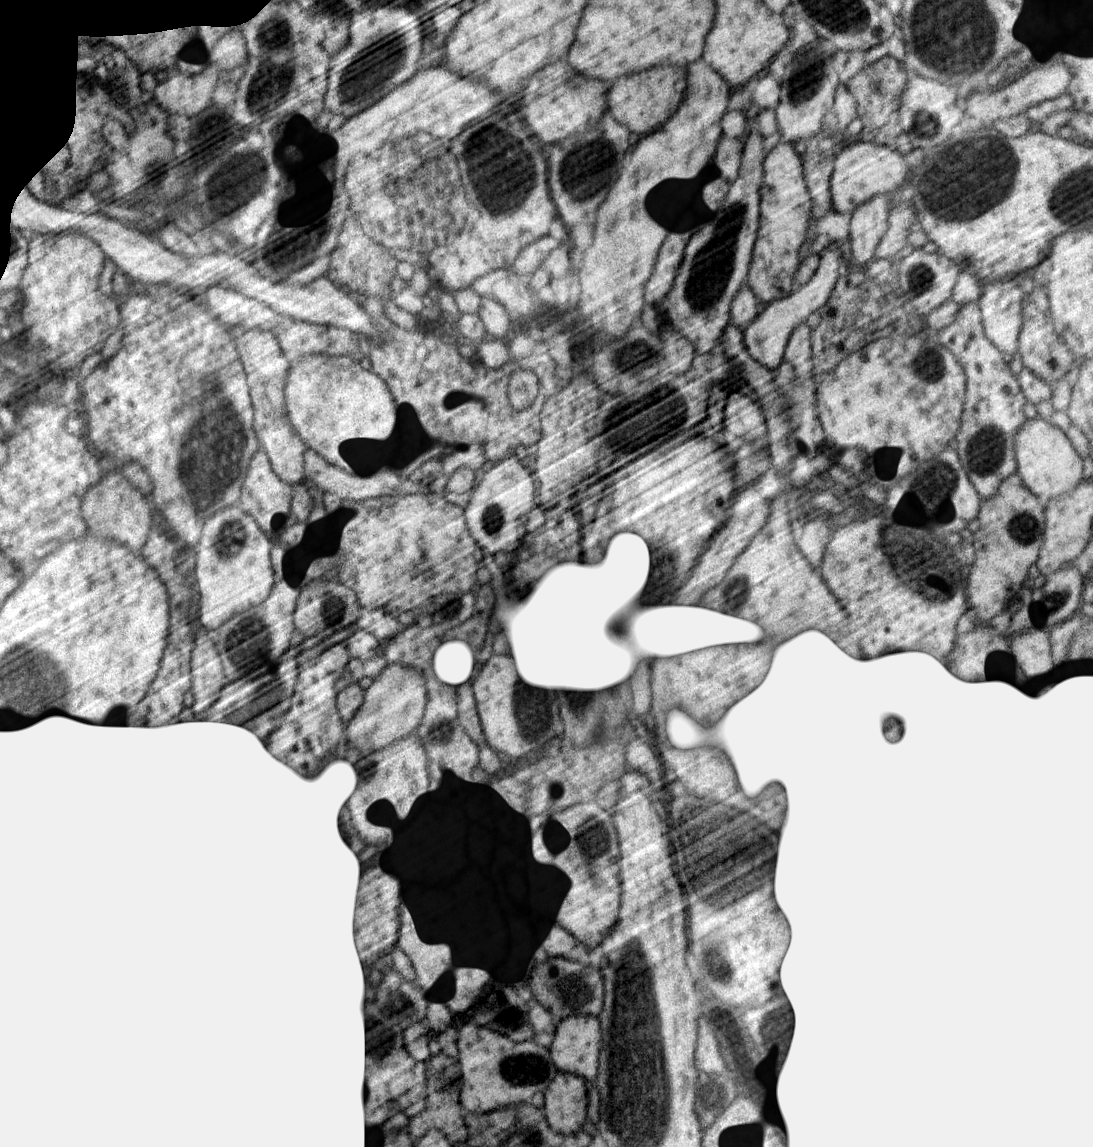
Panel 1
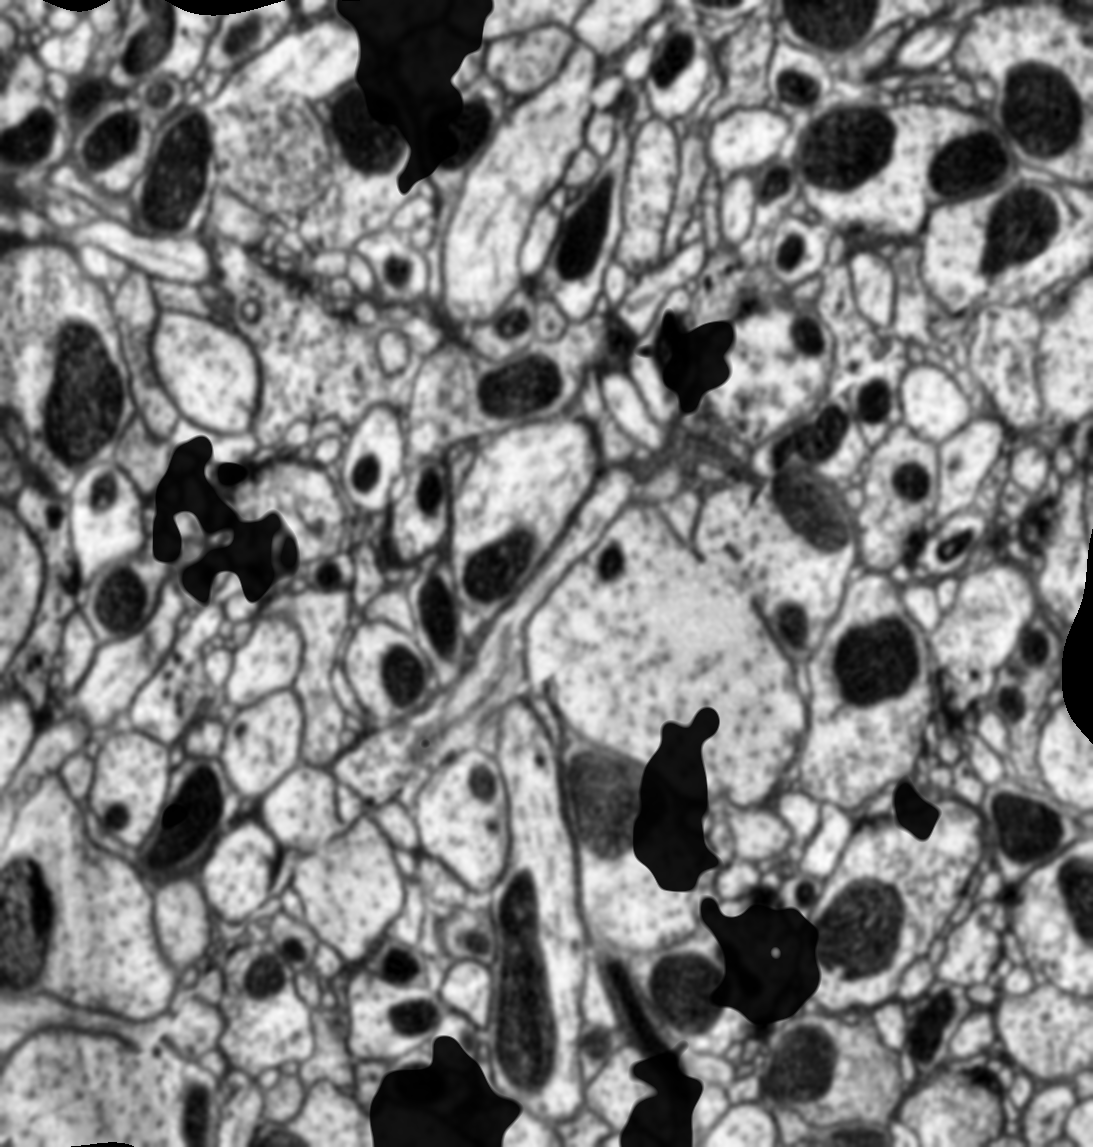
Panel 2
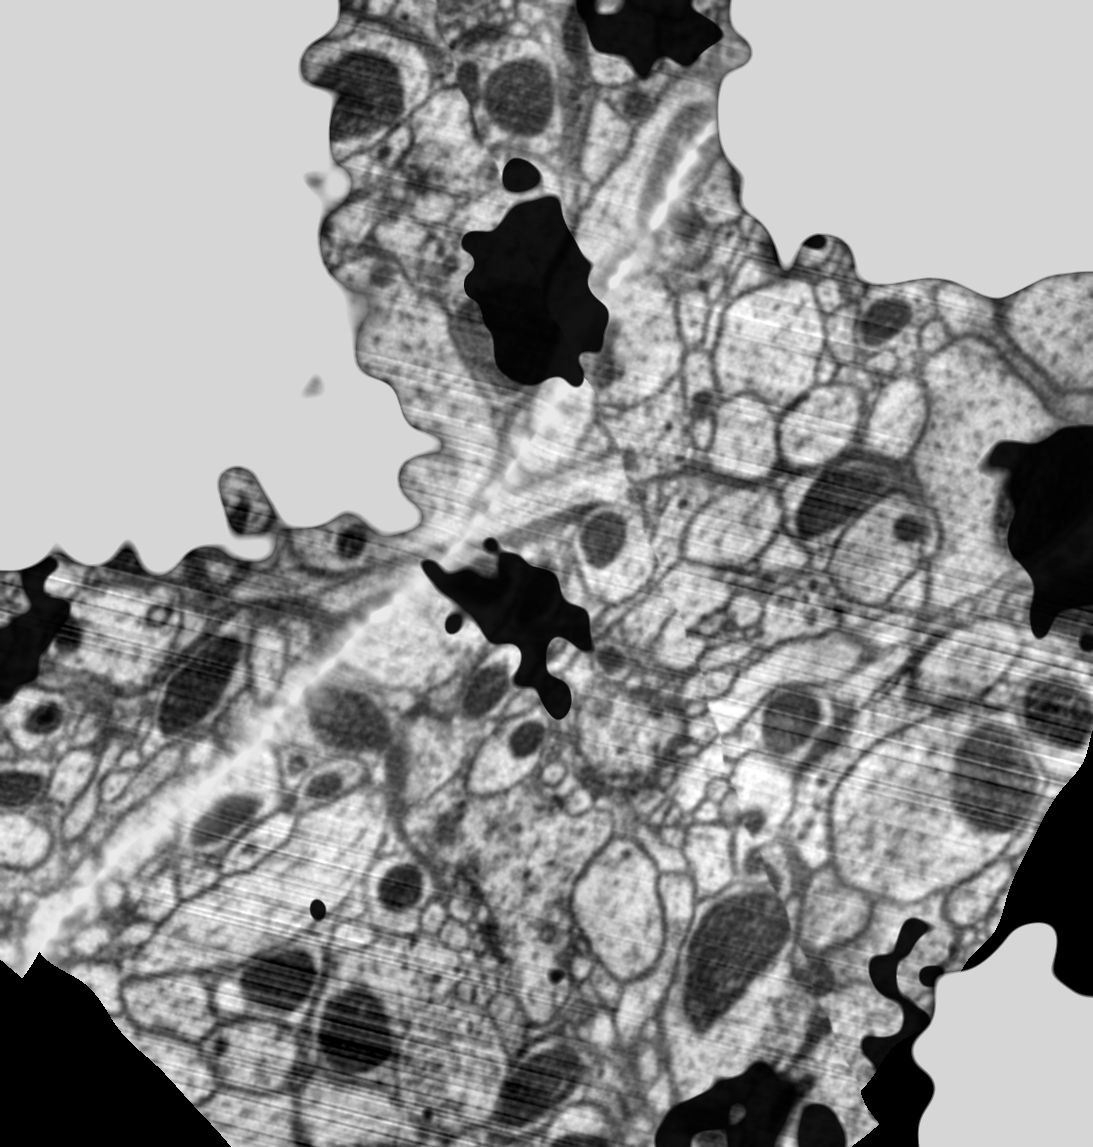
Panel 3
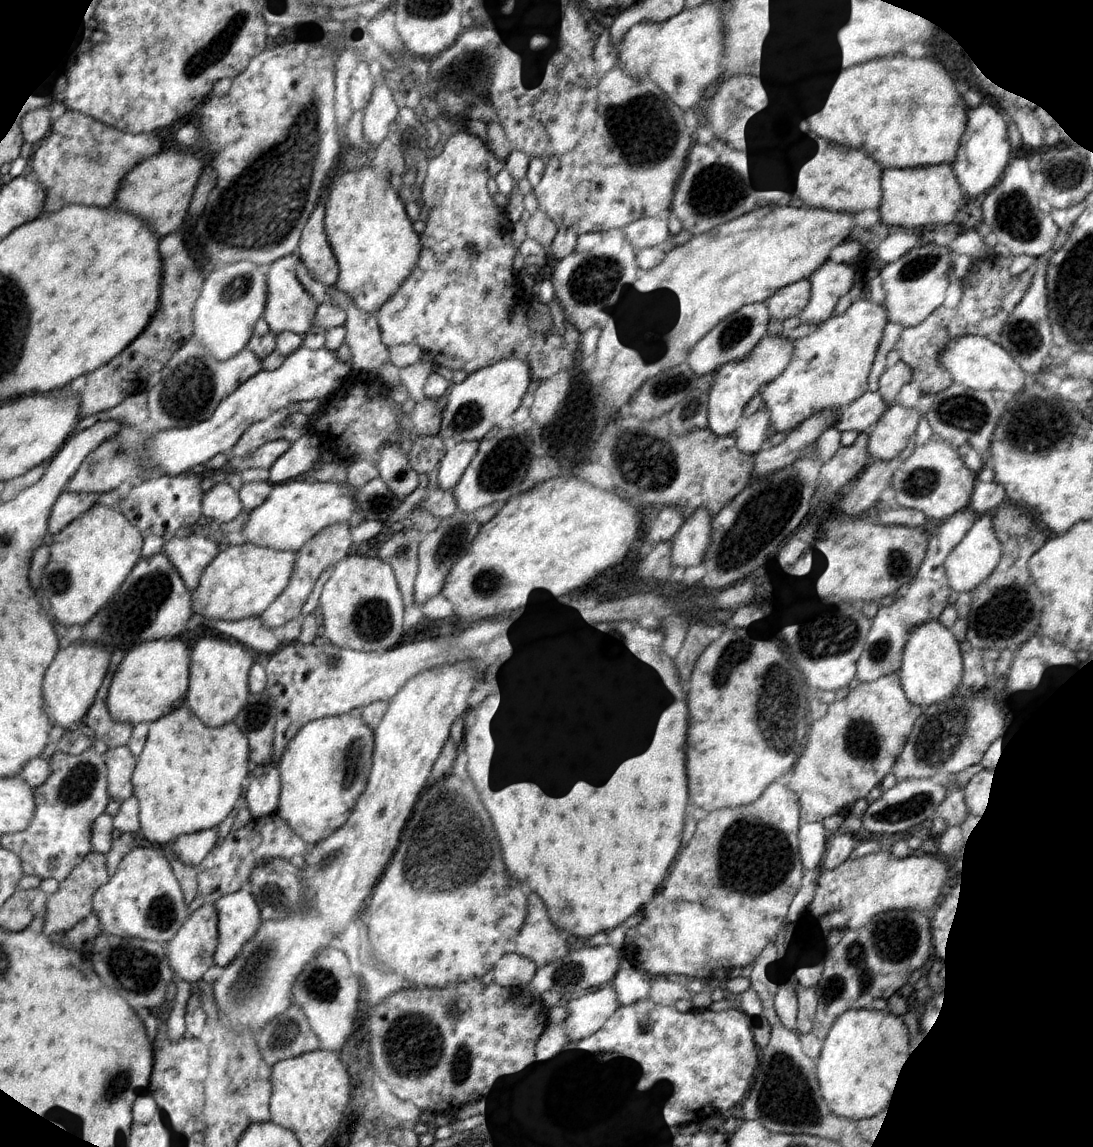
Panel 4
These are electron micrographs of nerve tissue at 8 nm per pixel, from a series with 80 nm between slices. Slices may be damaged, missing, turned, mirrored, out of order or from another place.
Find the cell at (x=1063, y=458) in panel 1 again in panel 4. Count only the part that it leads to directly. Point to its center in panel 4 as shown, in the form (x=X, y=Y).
(x=932, y=669)

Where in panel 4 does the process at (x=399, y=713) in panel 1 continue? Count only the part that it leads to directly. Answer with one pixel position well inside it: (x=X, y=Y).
(x=294, y=514)

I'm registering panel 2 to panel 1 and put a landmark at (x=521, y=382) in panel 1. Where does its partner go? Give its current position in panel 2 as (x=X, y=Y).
(x=396, y=347)

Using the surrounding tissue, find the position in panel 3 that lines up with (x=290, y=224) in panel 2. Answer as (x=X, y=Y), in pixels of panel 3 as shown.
(x=467, y=985)

